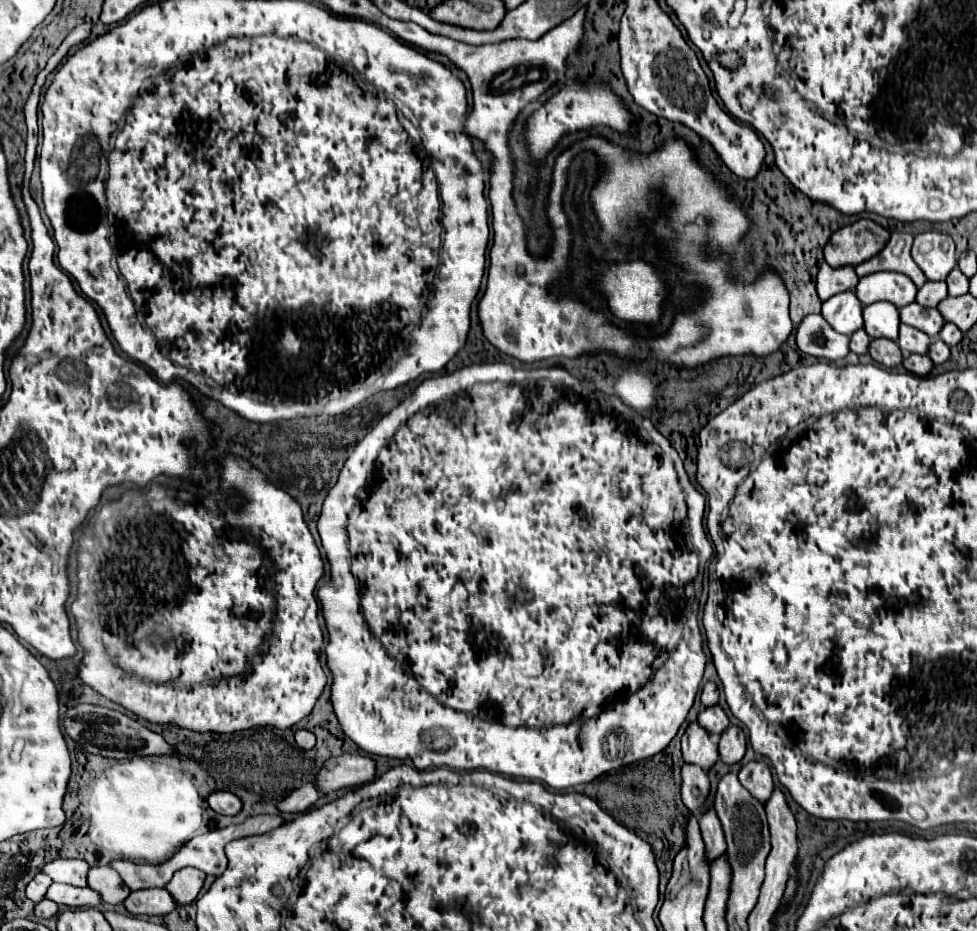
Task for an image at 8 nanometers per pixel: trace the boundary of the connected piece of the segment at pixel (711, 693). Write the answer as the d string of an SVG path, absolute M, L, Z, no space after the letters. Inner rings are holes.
M707 682L703 692L701 692L701 704L703 708L709 708L709 706L715 706L719 702L719 690L717 690L717 684L713 682Z

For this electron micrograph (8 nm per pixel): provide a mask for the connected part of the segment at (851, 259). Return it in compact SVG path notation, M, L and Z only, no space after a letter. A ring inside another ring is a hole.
M859 220L855 224L839 228L831 236L831 240L825 246L825 262L831 268L839 268L839 266L847 266L847 264L857 266L857 264L873 258L875 254L879 254L883 250L883 246L887 244L887 240L889 240L889 230L885 230L883 226L875 224L873 220Z

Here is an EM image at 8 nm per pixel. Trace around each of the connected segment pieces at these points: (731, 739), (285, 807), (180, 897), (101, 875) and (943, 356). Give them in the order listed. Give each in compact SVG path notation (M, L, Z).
M729 726L719 738L719 758L729 766L737 764L745 754L745 746L747 740L743 730L739 730L737 726Z
M307 782L305 786L297 788L287 798L283 798L283 802L279 802L277 810L281 814L299 814L299 812L305 812L307 808L311 808L317 800L319 800L319 792L315 790L315 786L311 782Z
M183 868L183 870L175 872L175 876L171 878L171 882L165 888L175 898L175 904L185 906L197 898L199 890L203 888L203 880L205 880L205 874L201 870Z
M109 866L91 868L87 874L87 886L99 892L101 900L107 904L121 904L131 892L127 886L123 886L119 874Z
M935 338L935 340L931 342L931 346L929 346L929 358L931 358L931 362L933 362L935 366L943 364L943 362L949 358L949 346L947 346L943 340Z

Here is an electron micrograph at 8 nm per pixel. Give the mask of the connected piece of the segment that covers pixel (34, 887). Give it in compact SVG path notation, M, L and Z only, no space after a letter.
M37 872L33 876L33 880L27 884L25 896L37 904L37 902L41 902L45 898L45 892L47 892L49 886L51 886L51 878L47 878L43 872Z

